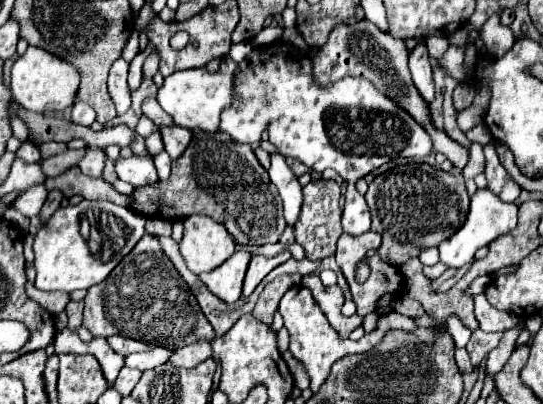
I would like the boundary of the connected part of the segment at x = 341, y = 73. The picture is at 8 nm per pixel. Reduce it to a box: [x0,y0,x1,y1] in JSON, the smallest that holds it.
[311,19,469,169]

